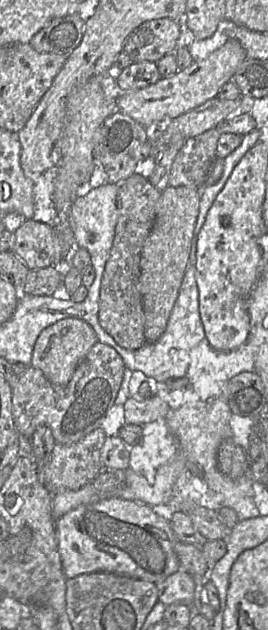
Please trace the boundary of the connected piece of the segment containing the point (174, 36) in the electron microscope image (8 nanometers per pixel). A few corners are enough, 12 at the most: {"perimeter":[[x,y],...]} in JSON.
{"perimeter":[[179,21],[142,23],[128,37],[133,62],[157,63],[179,45]]}

